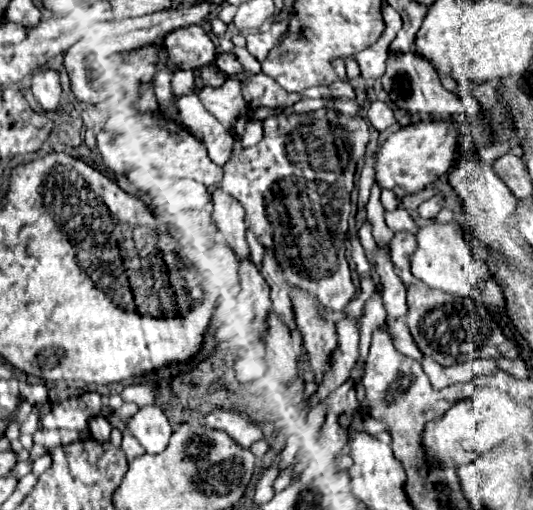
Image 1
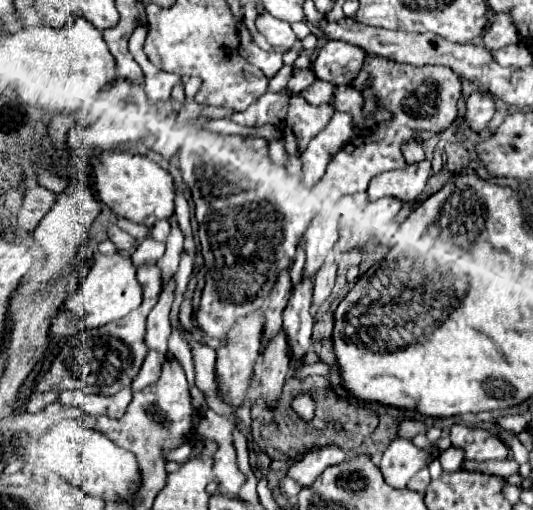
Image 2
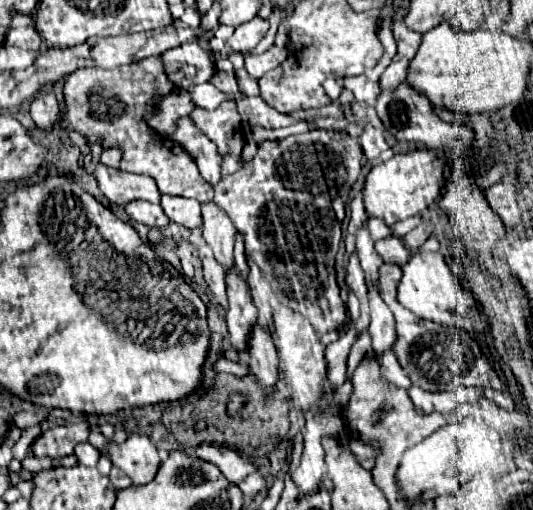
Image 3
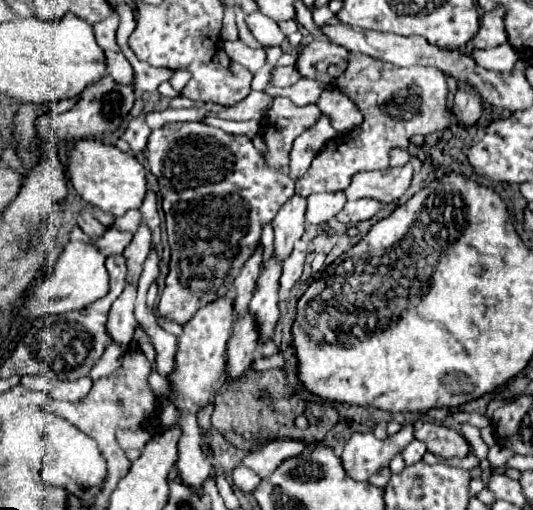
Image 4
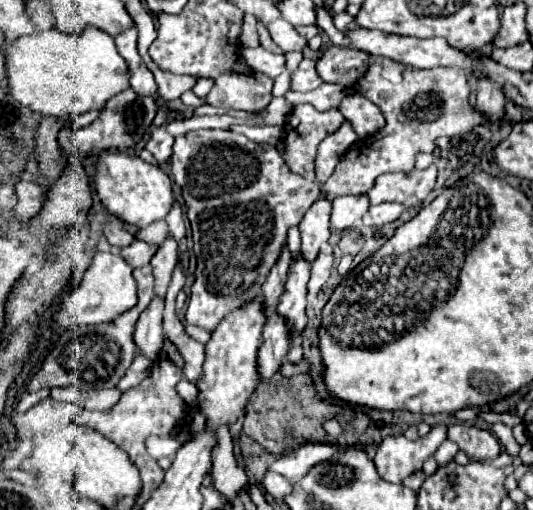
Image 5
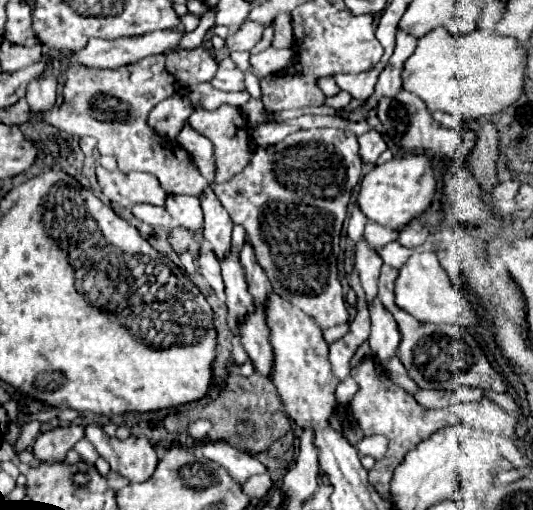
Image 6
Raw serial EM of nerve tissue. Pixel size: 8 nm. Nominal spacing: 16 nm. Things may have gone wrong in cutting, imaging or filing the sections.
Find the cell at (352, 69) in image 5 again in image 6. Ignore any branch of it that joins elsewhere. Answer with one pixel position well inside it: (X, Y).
(197, 67)

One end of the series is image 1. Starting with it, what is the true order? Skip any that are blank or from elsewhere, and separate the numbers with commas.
1, 2, 3, 4, 5, 6

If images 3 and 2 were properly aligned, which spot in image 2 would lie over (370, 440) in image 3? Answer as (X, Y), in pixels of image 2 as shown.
(169, 443)

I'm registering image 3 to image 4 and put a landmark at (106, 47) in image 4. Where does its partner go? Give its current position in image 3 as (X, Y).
(405, 57)

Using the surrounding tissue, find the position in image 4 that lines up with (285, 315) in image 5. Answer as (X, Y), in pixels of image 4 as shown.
(257, 309)

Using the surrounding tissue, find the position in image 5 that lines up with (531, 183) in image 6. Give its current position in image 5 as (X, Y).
(1, 183)

